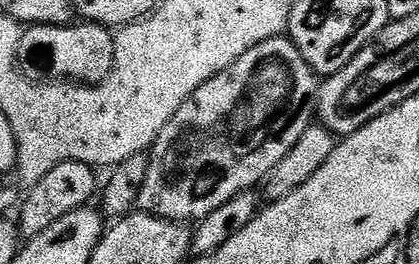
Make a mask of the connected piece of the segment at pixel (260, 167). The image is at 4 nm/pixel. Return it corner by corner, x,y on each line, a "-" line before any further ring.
281,37
262,41
262,45
254,45
254,49
248,49
246,53
242,53
242,57
238,57
238,61
234,61
234,65
230,65
230,69
210,77
210,81
206,81
206,85
197,89
180,106
178,113
174,113
174,117
170,117
166,129
162,129
162,133
158,133
156,142
152,144
148,155
148,172
146,181
142,181
139,210
147,211
150,215
157,215
160,219
175,219
177,223
191,224
193,221
205,219
207,215
214,213
214,209
222,209
222,205
226,205
226,201
238,197
243,191
259,188
267,180
274,165
278,165
278,161
282,161
282,157
286,157
286,153
290,153
290,149
294,149
298,137
302,137
302,133
306,133
306,129
313,126
314,120
317,118
316,96
320,93
320,84
321,80
316,72
304,60
300,50
292,44
291,38

